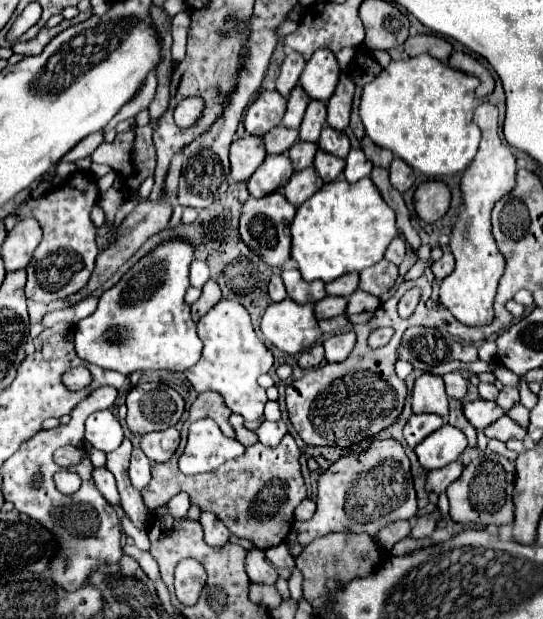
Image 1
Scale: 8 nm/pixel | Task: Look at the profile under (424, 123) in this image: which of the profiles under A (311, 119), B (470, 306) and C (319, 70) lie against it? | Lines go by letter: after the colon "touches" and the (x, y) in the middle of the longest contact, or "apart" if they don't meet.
A: apart
B: touches (480, 137)
C: apart

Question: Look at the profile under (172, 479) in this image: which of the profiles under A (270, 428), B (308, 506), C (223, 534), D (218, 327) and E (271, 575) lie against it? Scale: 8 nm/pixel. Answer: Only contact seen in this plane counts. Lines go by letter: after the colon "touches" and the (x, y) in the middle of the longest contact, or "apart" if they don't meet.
A: touches (273, 445)
B: touches (295, 509)
C: touches (219, 520)
D: touches (221, 396)
E: touches (259, 548)

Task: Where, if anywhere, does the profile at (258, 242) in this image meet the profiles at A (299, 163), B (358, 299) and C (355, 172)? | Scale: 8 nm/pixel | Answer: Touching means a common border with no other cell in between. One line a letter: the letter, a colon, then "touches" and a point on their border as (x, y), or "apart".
A: apart
B: apart
C: apart

